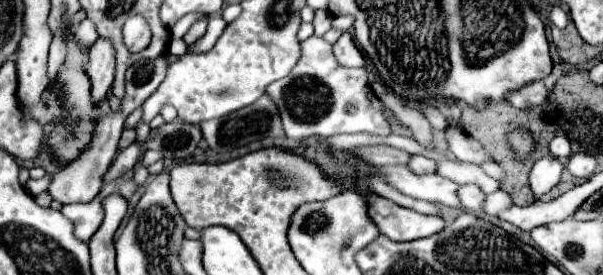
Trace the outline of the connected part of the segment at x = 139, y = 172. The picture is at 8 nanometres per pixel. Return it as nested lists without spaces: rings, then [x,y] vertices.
[[[143,154],[139,156],[139,160],[137,160],[137,164],[133,166],[133,170],[135,170],[133,182],[135,182],[135,184],[137,184],[137,188],[139,188],[139,186],[143,186],[143,184],[147,182],[147,178],[149,178],[149,172],[147,172],[147,168],[143,166]]]

